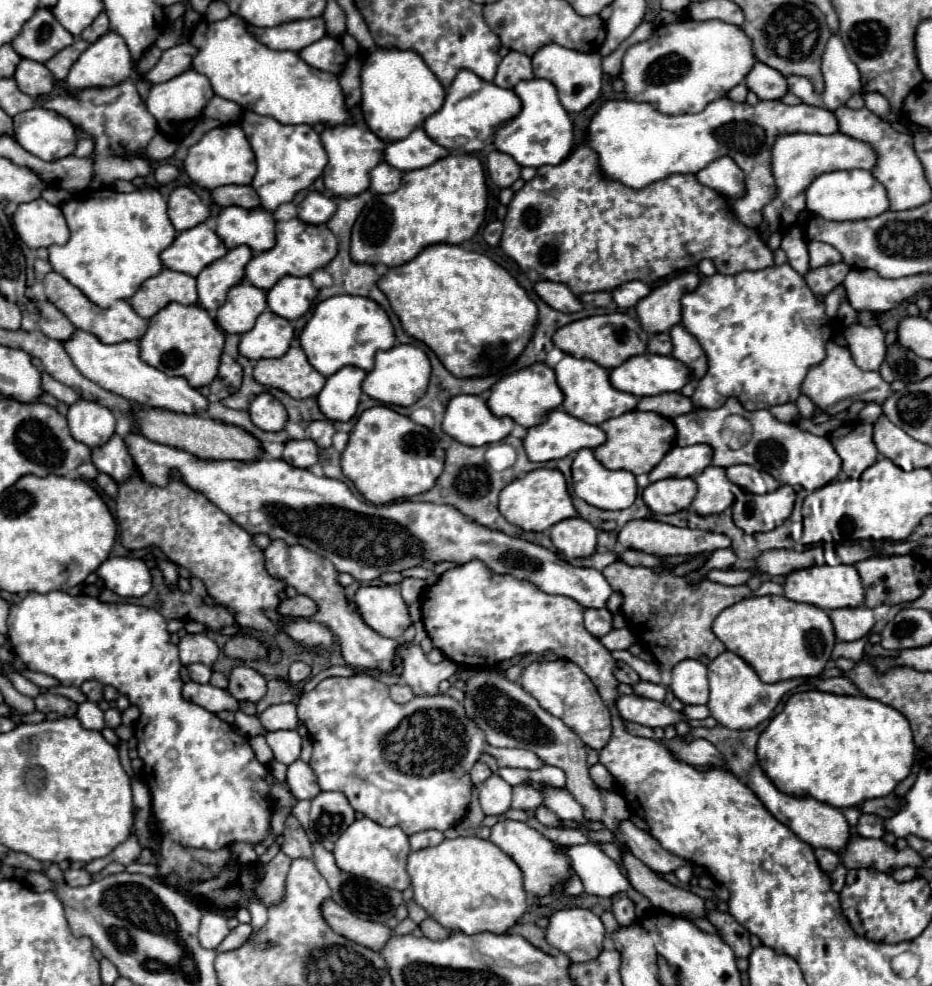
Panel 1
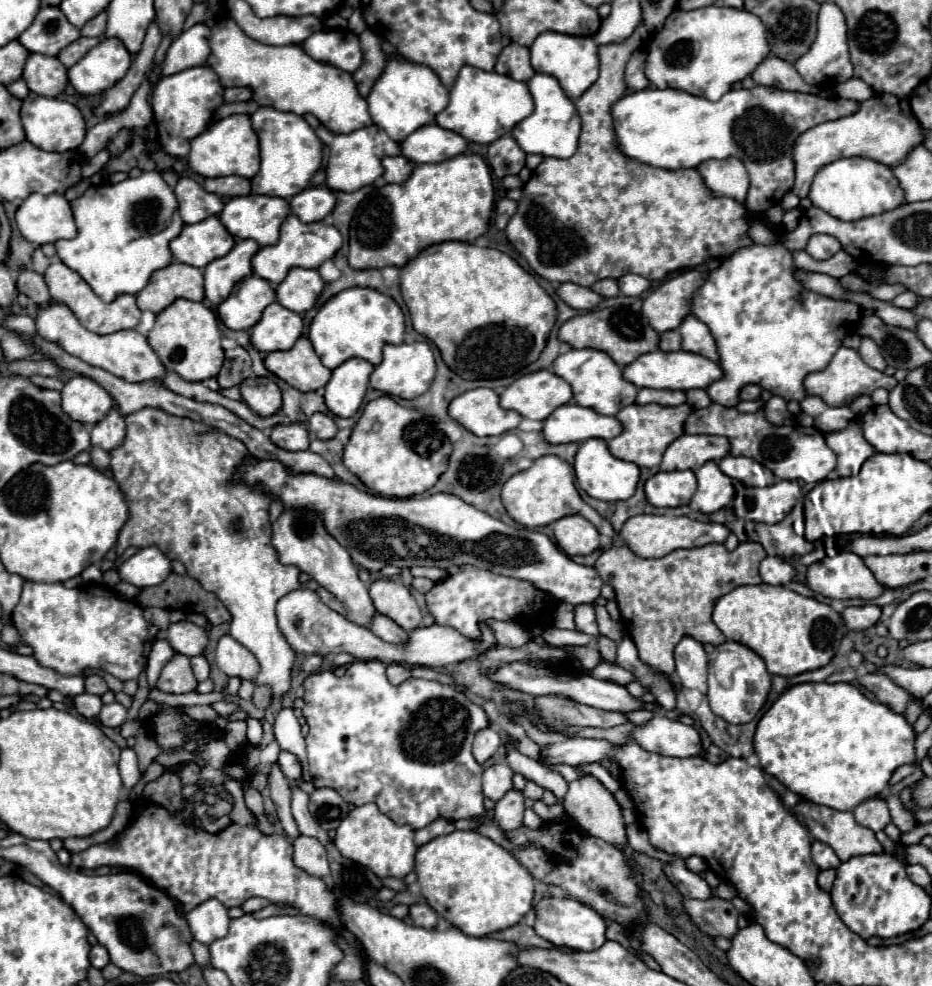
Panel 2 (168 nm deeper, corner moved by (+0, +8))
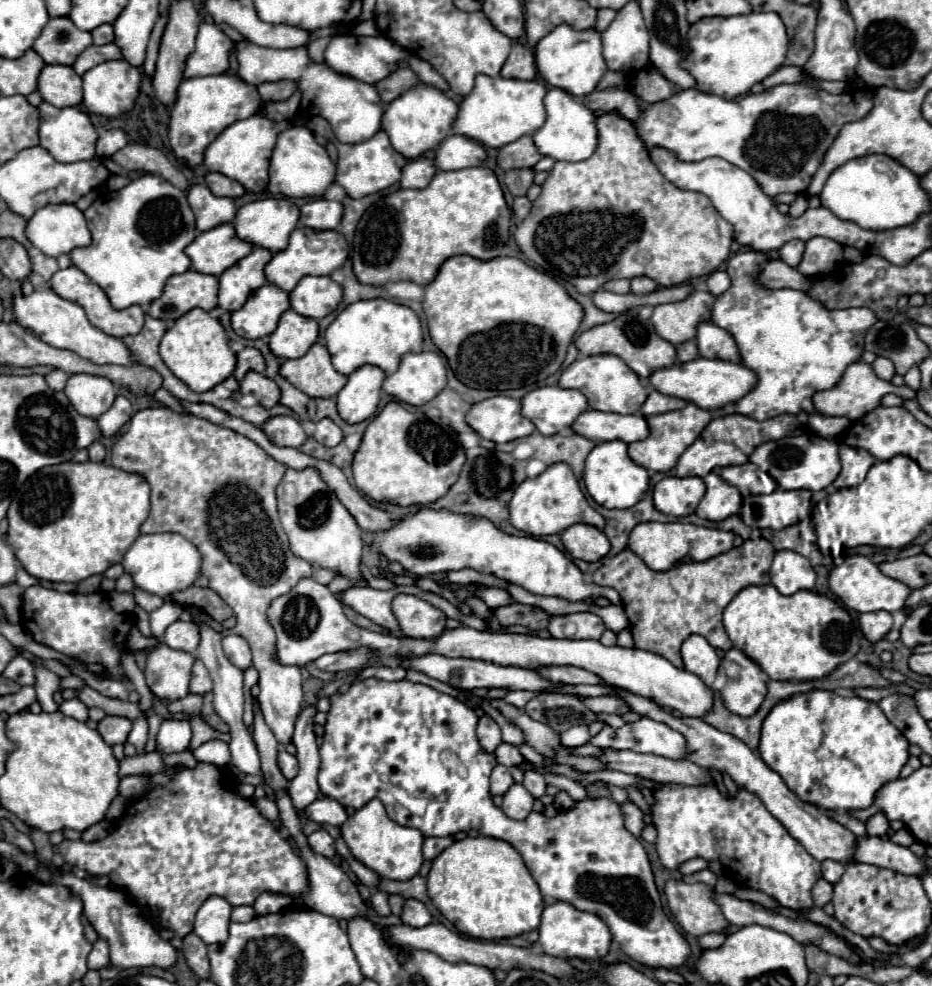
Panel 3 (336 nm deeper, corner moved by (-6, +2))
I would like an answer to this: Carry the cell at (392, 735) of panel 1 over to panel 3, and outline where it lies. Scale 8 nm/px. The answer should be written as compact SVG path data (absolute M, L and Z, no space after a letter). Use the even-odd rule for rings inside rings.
M381 679L355 681L347 693L331 695L331 711L327 713L325 737L319 751L319 787L327 797L353 809L361 809L371 799L379 799L393 821L419 829L425 837L449 837L459 831L475 829L481 835L503 839L523 855L527 869L545 897L599 915L607 923L613 941L617 941L633 961L647 967L683 965L689 957L689 945L663 913L647 853L639 839L625 829L621 807L613 799L601 797L577 801L571 809L559 811L555 817L545 817L537 811L531 811L523 821L507 817L495 807L489 793L489 775L497 761L495 755L483 751L477 741L477 719L475 711L465 703L421 683L407 679L393 683ZM443 751L455 753L453 765L441 761Z

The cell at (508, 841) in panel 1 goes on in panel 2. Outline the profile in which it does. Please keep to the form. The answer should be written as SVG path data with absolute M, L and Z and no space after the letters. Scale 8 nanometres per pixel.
M509 791L503 799L495 803L495 823L501 831L515 831L523 825L523 793L521 791Z

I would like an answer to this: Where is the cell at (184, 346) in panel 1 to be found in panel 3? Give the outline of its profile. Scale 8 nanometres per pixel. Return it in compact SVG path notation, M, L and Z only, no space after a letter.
M193 309L177 319L163 335L159 351L161 359L165 359L165 365L195 393L209 391L217 383L231 377L237 363L235 353L229 349L229 339L223 325L203 309Z

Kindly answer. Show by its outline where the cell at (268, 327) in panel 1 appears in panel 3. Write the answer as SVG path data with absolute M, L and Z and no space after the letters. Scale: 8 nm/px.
M293 309L285 311L279 327L271 333L269 347L279 359L299 359L317 341L319 325L315 319L297 315Z

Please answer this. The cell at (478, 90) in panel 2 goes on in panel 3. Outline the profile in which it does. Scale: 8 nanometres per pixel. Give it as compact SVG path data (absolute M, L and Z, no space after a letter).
M477 75L473 91L461 101L457 121L453 129L459 135L471 137L485 147L503 147L517 141L523 135L533 135L545 123L543 97L547 85L541 81L519 81L505 79L501 75Z

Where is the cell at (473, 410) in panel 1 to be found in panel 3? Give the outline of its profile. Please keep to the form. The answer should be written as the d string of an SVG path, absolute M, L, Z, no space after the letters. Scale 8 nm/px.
M503 395L475 403L467 413L467 423L483 439L495 443L515 441L535 431L535 425L521 415L521 401Z

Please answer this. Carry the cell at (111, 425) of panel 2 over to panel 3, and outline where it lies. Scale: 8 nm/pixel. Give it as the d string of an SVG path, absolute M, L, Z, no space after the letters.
M119 395L109 411L99 417L99 427L105 437L113 437L131 419L131 403L127 397Z

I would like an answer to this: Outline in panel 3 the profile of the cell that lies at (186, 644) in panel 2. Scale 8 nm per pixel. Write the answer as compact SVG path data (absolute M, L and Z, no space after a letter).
M175 621L165 629L163 641L173 649L193 653L197 649L197 643L199 643L197 625L193 621L187 621L187 623L185 621Z

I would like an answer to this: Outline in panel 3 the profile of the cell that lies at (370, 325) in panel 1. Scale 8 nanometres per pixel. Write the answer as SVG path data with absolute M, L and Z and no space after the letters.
M369 299L369 303L353 303L337 315L325 331L325 345L331 353L333 367L343 375L351 375L367 363L391 375L397 371L405 353L419 353L423 349L423 327L413 309L387 299Z

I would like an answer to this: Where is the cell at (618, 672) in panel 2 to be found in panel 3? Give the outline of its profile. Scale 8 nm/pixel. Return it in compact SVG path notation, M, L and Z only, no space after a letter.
M537 667L535 669L543 679L549 679L553 683L589 683L589 685L599 685L603 683L599 675L593 675L591 671L579 669L579 667Z

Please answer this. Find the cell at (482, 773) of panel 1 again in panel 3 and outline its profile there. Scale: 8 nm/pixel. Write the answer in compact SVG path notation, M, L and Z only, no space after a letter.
M483 715L477 725L477 737L479 737L481 747L485 751L493 753L497 749L497 745L501 743L501 729L489 715Z

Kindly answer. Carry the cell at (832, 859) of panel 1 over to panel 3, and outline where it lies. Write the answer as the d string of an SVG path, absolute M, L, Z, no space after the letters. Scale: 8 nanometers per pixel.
M823 861L823 879L829 881L831 885L835 885L841 875L845 873L845 865L837 863L837 861Z

